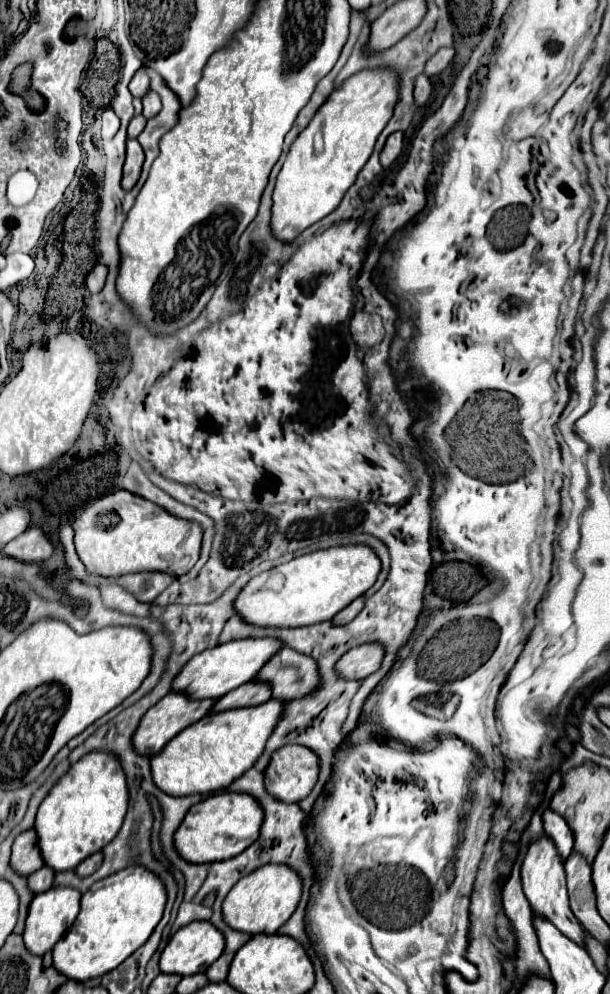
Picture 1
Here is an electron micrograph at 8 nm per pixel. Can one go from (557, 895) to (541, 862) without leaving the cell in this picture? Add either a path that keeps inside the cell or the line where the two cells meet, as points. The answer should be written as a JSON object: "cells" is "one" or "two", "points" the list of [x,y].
{"cells":"one","points":[[544,882]]}

